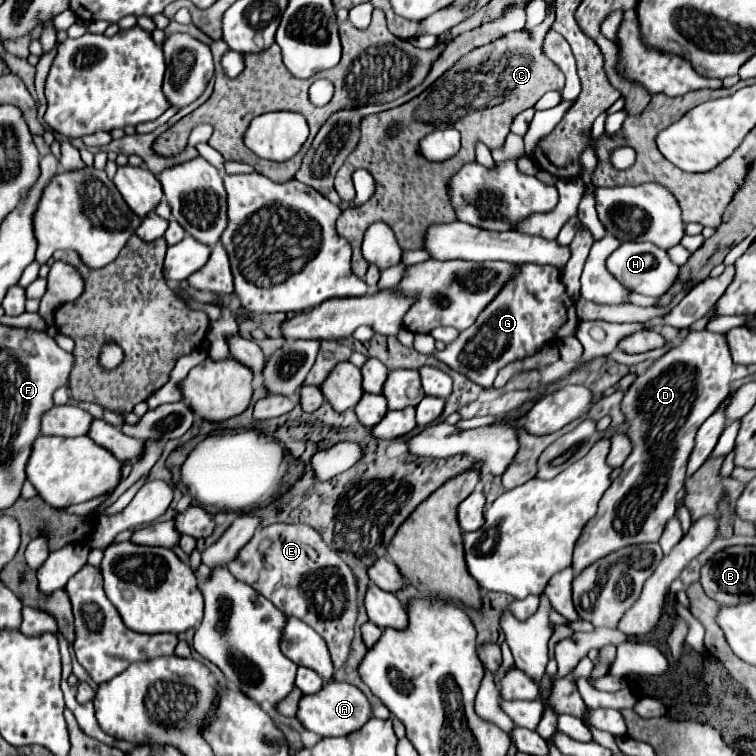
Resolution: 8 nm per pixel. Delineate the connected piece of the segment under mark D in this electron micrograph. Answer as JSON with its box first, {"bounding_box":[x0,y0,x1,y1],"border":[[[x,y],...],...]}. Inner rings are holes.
{"bounding_box":[574,330,734,574],"border":[[[690,330],[684,340],[662,354],[646,372],[636,376],[620,404],[628,424],[626,436],[632,442],[632,452],[620,476],[602,496],[598,514],[584,526],[576,542],[574,574],[580,574],[590,562],[618,548],[658,542],[666,520],[676,512],[678,492],[684,488],[696,432],[730,392],[732,370],[734,364],[724,334]]]}

